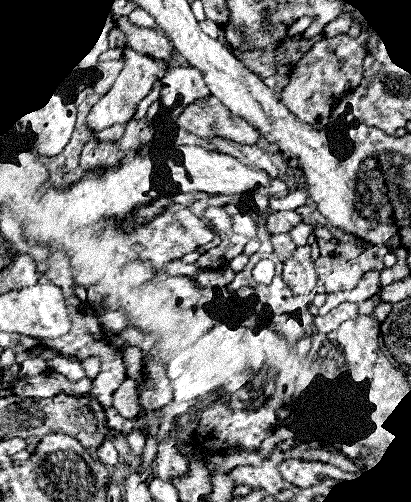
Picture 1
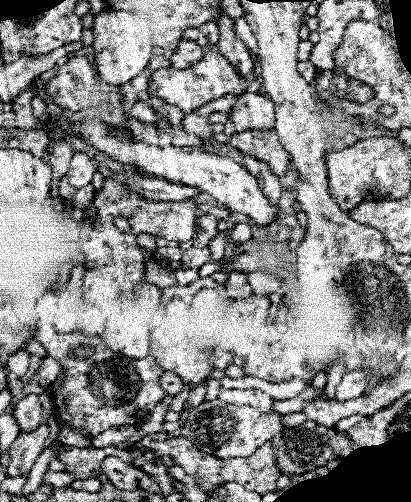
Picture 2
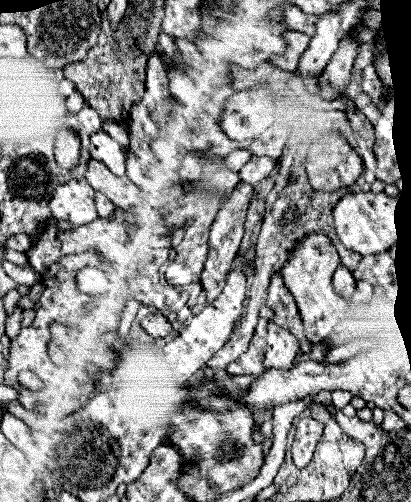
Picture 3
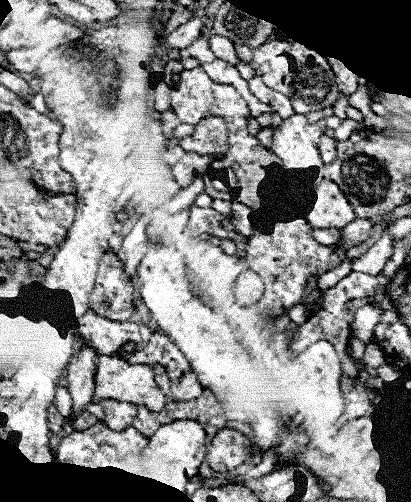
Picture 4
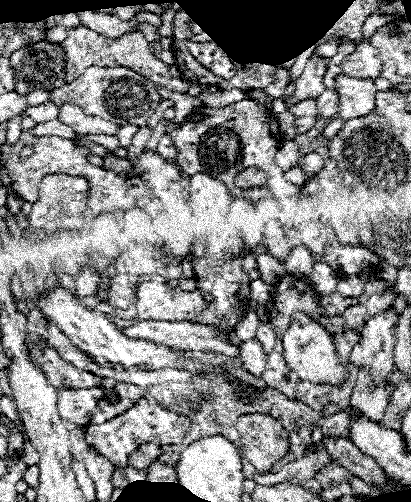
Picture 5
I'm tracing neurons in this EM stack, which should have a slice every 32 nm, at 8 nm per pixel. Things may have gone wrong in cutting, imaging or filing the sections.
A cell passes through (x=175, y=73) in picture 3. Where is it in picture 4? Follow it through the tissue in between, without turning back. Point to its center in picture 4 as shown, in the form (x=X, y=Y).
(x=373, y=356)

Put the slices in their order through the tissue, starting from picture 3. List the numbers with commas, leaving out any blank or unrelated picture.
3, 5, 2, 1, 4

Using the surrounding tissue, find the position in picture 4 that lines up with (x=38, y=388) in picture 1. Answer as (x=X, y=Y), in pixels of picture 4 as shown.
(x=397, y=342)

